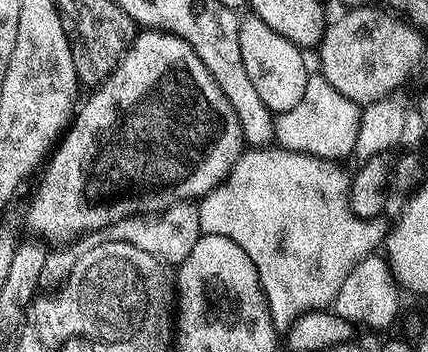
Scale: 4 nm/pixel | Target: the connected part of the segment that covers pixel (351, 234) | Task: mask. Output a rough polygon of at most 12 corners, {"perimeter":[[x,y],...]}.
{"perimeter":[[246,149],[196,203],[251,256],[278,335],[332,307],[390,219],[344,165]]}

